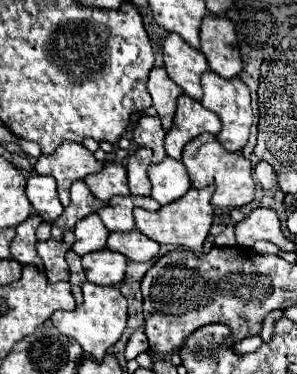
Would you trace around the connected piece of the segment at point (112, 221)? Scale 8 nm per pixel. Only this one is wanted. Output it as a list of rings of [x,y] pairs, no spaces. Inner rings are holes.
[[[127,195],[127,197],[113,197],[97,213],[109,231],[131,231],[135,227],[135,221],[133,221],[135,207],[143,207],[147,211],[157,211],[161,205],[153,197]]]

